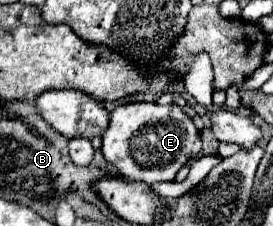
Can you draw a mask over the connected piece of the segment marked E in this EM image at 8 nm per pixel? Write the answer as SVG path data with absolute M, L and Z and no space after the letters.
M130 102L118 106L110 116L110 126L102 136L102 154L128 180L172 182L176 172L202 150L200 134L190 116L178 104L160 106L156 102Z

